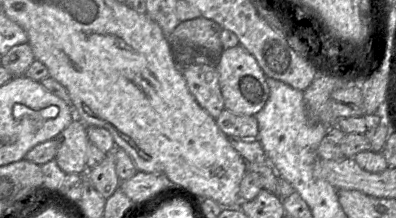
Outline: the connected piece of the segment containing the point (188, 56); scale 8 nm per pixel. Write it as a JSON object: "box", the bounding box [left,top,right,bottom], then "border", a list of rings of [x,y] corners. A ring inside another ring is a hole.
{"box":[168,16,224,71],"border":[[[203,16],[181,21],[168,36],[176,66],[181,71],[194,64],[215,64],[217,68],[217,58],[224,50],[220,40],[221,31],[218,23]]]}

